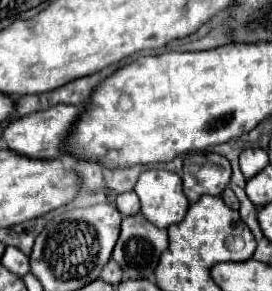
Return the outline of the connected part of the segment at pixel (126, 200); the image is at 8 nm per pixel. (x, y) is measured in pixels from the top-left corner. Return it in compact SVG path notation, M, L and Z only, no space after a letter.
M124 192L116 198L116 208L122 216L132 216L132 214L140 212L140 200L134 192Z

